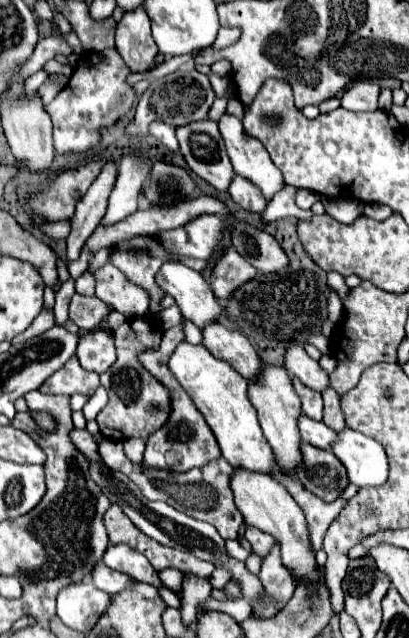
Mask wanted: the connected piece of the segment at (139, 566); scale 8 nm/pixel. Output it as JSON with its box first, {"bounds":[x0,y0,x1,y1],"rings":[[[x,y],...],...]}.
{"bounds":[103,544,161,586],"rings":[[[111,544],[103,556],[103,562],[119,570],[123,574],[129,574],[141,582],[149,582],[153,586],[161,586],[157,572],[147,564],[147,558],[141,552],[135,552],[133,548],[127,548],[125,544]]]}

